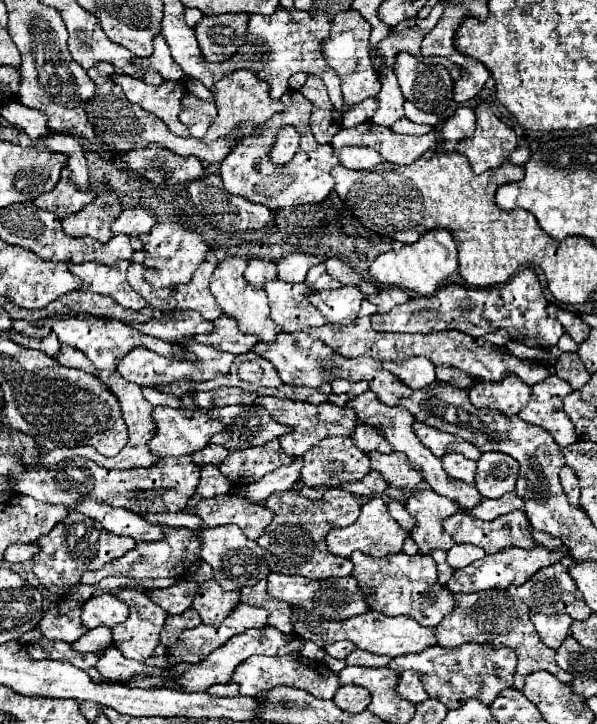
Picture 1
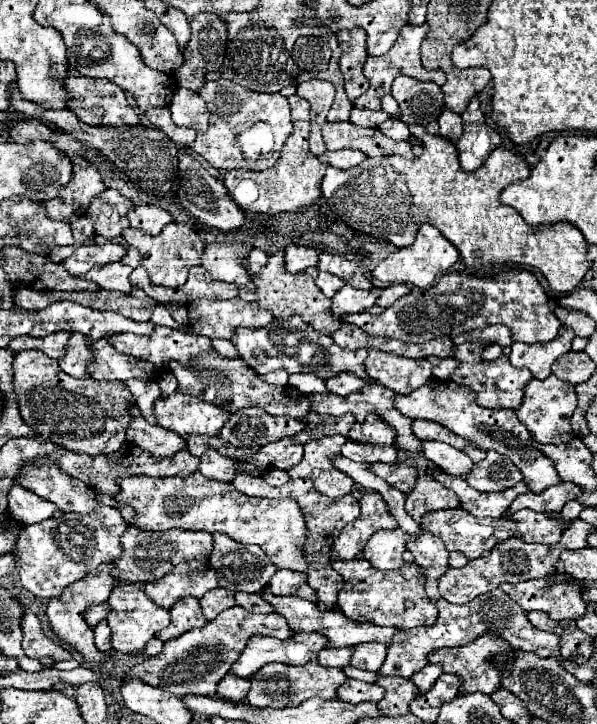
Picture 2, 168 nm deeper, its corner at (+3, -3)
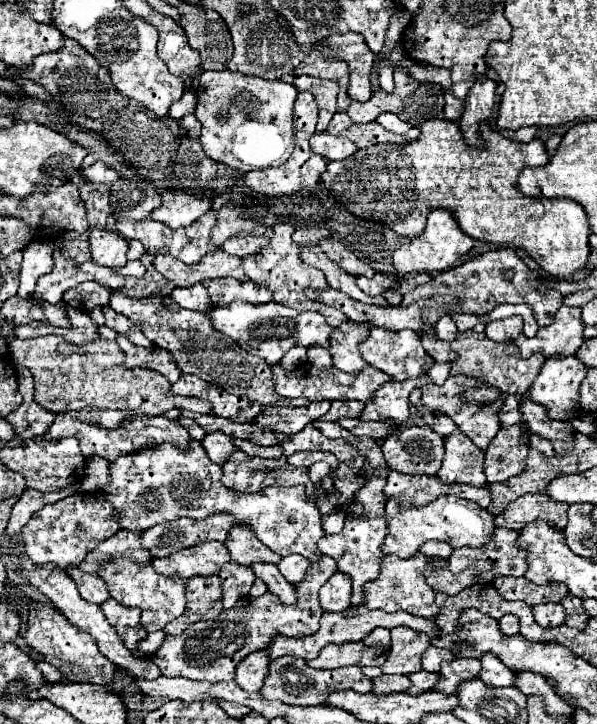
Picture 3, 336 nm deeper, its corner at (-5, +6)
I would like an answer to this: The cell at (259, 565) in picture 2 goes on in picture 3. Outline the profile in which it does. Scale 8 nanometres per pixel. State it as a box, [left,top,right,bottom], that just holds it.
[225,525,281,567]

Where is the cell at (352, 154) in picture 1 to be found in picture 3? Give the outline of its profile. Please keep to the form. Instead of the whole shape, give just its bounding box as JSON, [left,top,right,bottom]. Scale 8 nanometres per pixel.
[311,133,357,161]

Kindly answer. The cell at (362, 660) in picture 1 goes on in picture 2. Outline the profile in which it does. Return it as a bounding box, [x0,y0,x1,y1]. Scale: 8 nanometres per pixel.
[351,642,387,672]

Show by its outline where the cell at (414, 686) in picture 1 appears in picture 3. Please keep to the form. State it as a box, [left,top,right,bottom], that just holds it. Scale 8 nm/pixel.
[423,645,453,673]

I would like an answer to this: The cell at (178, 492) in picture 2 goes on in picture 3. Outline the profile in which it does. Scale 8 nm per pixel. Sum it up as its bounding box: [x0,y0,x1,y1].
[103,441,325,563]

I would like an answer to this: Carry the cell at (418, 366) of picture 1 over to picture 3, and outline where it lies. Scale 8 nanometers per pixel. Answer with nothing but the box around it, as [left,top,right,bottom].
[361,327,435,381]

